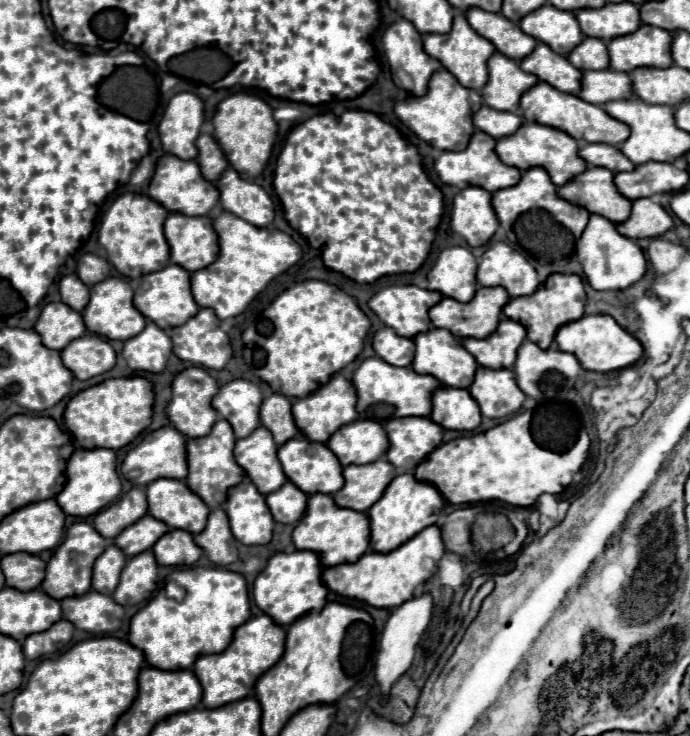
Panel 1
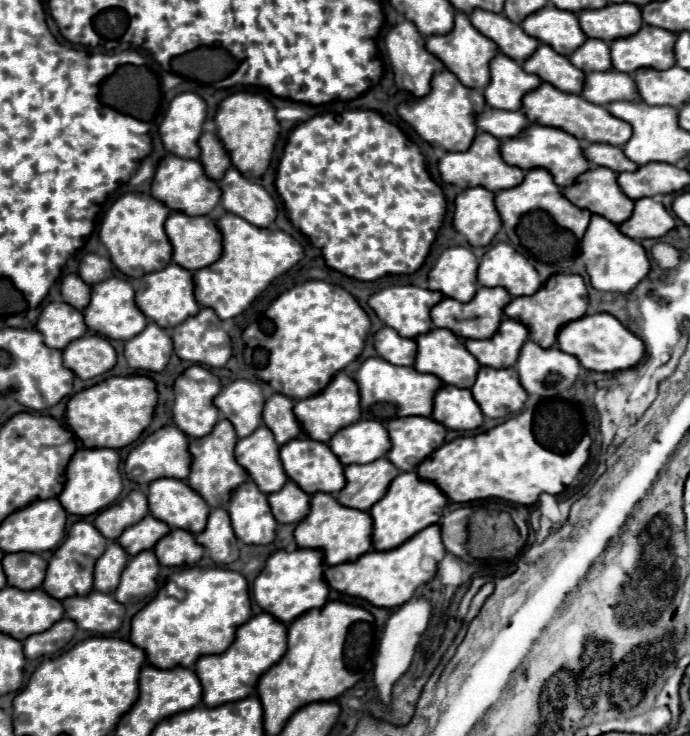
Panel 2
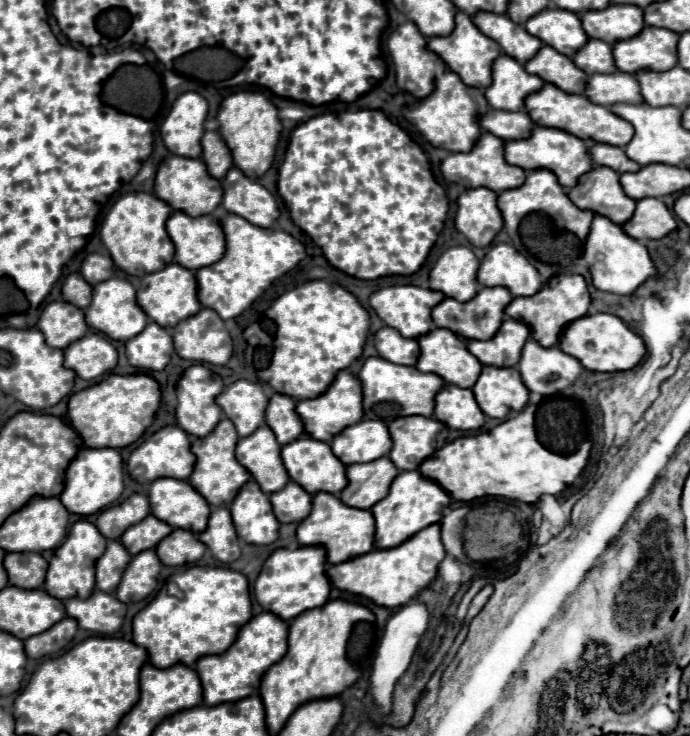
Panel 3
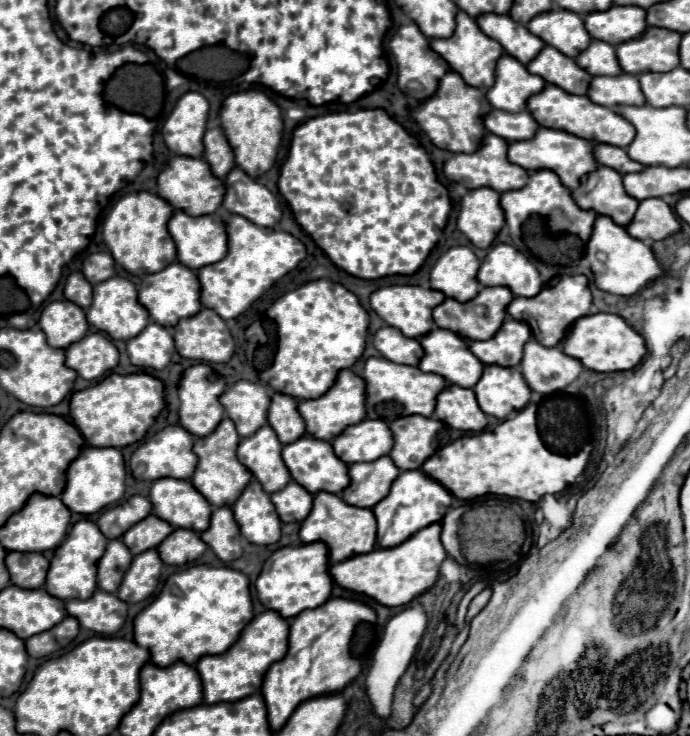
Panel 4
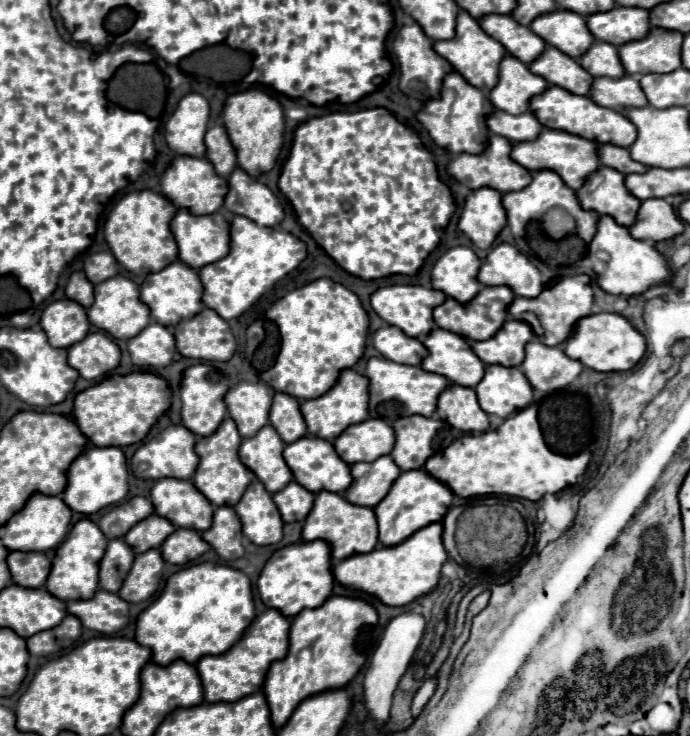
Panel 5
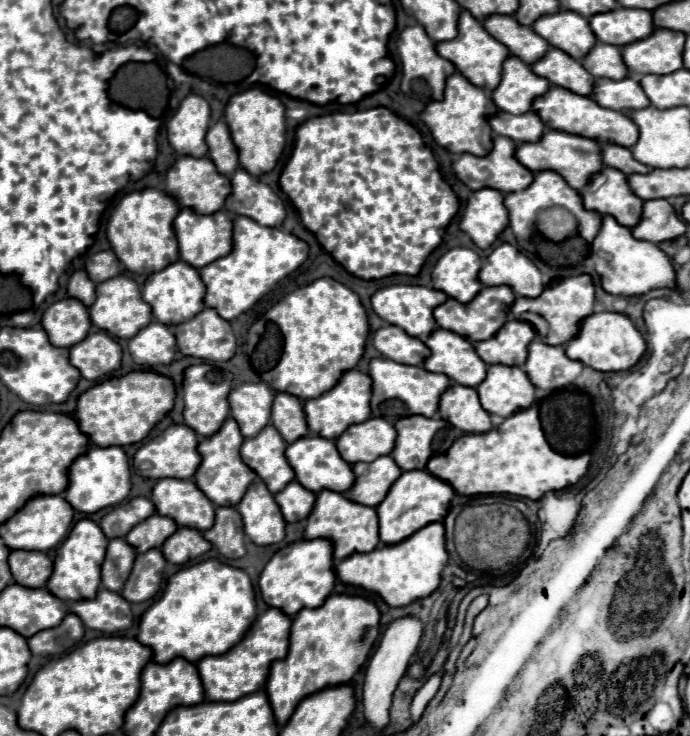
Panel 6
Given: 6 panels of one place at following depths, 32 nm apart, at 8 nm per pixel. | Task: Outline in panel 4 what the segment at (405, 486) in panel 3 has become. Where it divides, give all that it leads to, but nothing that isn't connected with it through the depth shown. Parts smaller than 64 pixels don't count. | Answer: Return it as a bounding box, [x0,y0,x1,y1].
[372,470,452,548]

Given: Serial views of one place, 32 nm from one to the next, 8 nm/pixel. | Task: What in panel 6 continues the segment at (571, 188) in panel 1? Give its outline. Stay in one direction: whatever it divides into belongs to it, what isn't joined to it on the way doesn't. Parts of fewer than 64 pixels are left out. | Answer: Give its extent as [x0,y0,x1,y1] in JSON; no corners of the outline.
[580,166,644,228]

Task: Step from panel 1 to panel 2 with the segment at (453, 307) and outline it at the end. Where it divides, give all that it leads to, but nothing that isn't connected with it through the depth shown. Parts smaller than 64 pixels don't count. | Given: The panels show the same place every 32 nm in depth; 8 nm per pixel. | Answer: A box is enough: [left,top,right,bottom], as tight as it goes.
[430,288,512,340]

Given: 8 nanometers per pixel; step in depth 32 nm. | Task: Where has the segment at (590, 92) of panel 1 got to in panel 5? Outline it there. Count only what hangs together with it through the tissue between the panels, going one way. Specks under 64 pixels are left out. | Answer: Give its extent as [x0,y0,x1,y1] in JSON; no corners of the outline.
[590,76,648,110]

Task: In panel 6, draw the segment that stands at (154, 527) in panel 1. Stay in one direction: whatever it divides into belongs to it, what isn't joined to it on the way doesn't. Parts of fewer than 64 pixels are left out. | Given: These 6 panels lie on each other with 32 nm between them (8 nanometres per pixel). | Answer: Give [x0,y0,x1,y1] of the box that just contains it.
[126,514,176,552]

